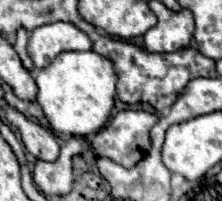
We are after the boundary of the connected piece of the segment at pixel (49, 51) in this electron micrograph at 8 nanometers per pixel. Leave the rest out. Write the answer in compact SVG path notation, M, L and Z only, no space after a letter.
M53 22L35 28L27 42L27 54L33 58L35 68L45 68L59 52L65 50L91 50L93 44L85 32L71 22Z

